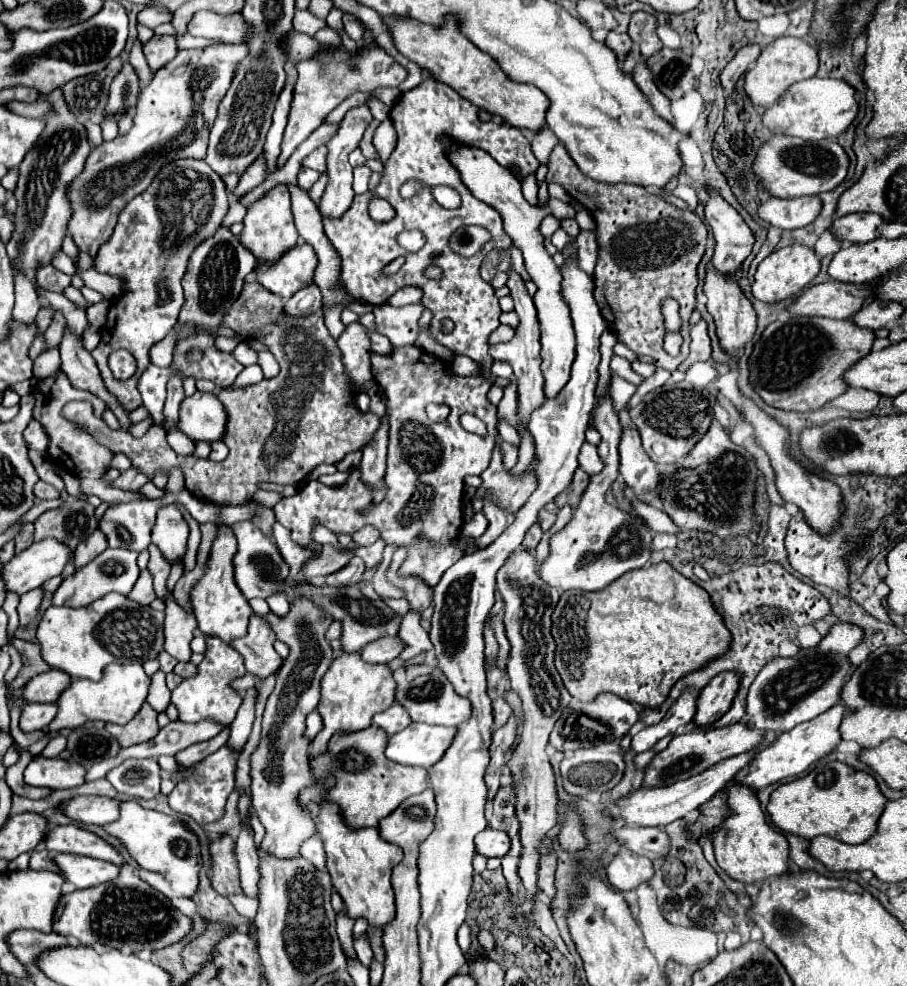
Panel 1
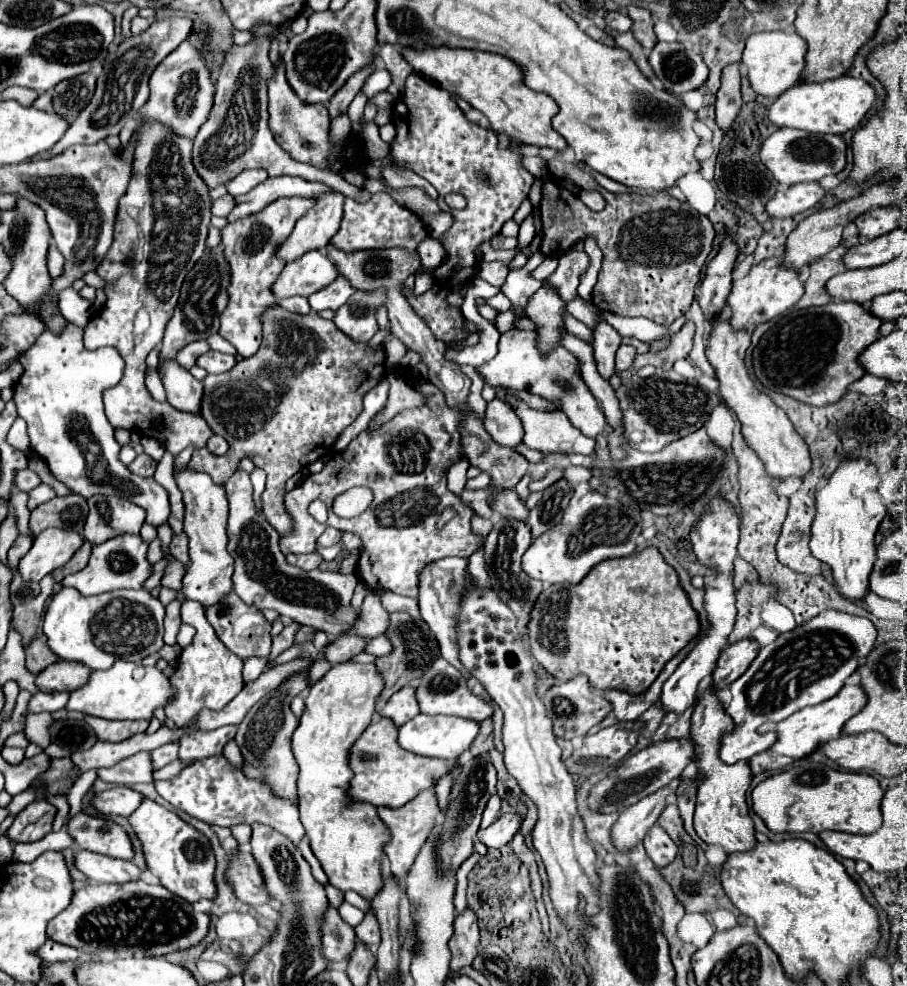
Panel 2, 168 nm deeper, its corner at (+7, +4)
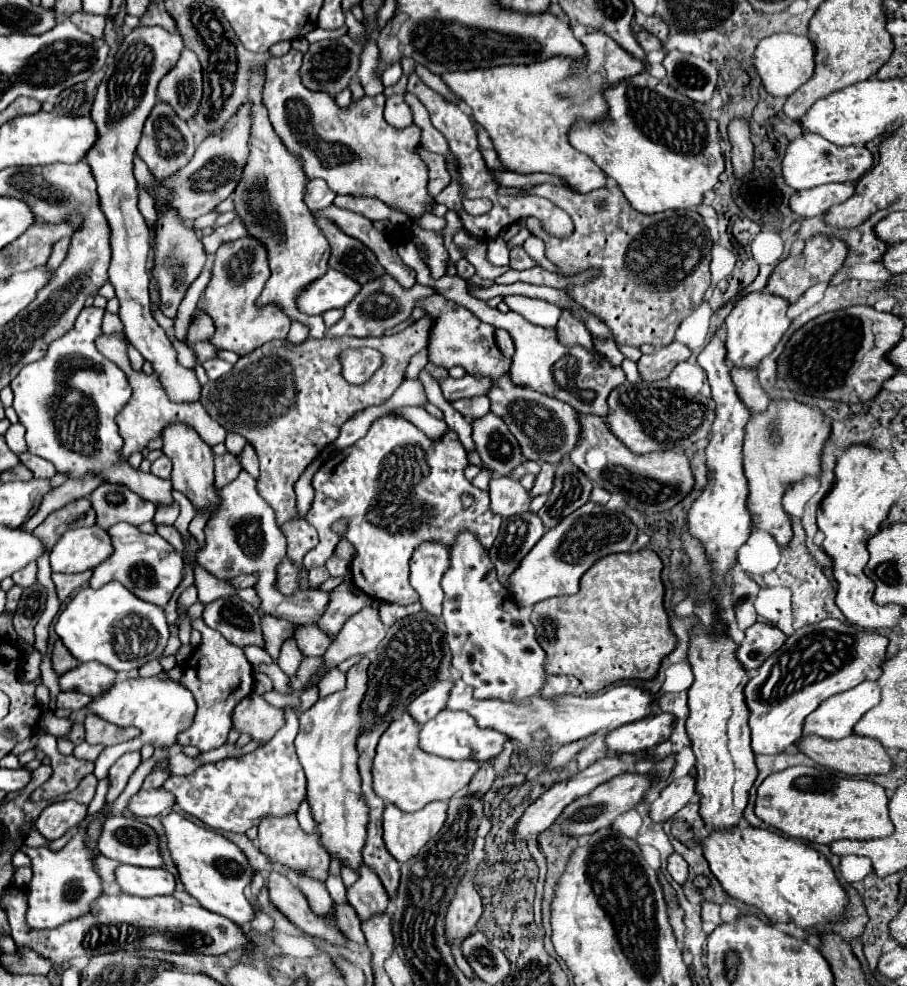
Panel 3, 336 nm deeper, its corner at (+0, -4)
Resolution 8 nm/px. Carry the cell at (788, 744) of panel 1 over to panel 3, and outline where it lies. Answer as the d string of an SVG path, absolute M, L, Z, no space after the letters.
M863 681L855 689L847 689L823 701L805 719L803 733L815 733L825 739L843 739L853 733L855 723L881 701L877 681Z

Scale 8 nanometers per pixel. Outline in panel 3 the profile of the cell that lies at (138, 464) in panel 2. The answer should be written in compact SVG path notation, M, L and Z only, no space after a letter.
M165 455L159 457L159 459L155 459L151 463L151 473L157 475L157 477L161 477L161 479L169 479L169 475L171 475L171 459L165 457Z

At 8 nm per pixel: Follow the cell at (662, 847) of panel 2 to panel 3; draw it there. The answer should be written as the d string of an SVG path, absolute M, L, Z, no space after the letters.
M673 853L669 857L669 863L667 863L667 869L671 873L671 877L679 883L679 885L685 885L685 881L689 879L689 873L687 873L687 863L683 857L679 857L677 853Z

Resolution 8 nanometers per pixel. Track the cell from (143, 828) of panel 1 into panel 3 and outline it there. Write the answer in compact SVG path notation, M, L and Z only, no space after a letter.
M181 813L163 815L163 825L167 833L167 843L171 857L179 869L181 881L189 895L193 895L205 909L221 913L236 924L248 923L255 917L255 909L247 900L245 887L251 883L255 869L251 867L245 853L213 829L205 829Z

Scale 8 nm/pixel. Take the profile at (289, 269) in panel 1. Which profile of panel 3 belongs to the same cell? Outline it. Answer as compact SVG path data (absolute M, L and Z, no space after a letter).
M329 269L325 277L317 279L309 289L305 289L305 293L301 293L301 301L297 303L303 313L323 315L329 309L345 309L359 289L361 285L351 277L345 277L345 273Z

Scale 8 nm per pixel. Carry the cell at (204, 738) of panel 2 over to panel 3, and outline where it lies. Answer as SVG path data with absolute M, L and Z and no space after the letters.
M193 621L193 629L201 631L203 639L201 645L193 651L191 659L185 663L181 685L185 685L193 693L197 701L197 715L193 725L185 733L181 733L179 741L195 745L199 751L211 751L225 743L227 733L231 729L233 707L251 693L253 669L251 663L245 659L241 647L231 645L225 637L221 637L221 633L209 629L203 621Z

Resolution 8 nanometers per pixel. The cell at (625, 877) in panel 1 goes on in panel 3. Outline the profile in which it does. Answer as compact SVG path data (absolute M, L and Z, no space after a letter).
M685 775L681 779L673 779L661 793L659 797L651 803L651 819L655 821L667 821L673 813L683 809L695 795L695 777Z

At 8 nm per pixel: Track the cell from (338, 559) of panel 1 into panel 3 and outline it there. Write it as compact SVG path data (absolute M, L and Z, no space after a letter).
M283 559L277 567L277 589L285 593L285 597L291 597L297 589L297 567L289 559Z

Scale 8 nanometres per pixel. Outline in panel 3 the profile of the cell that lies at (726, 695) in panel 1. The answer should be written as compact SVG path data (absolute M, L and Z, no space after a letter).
M757 621L745 631L745 639L737 649L737 659L747 671L753 671L761 667L761 663L771 653L775 653L785 643L785 639L787 635L779 627Z

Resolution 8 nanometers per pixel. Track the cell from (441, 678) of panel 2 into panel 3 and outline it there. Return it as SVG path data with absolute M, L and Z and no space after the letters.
M461 679L455 681L455 687L451 689L447 707L455 711L467 711L475 717L475 721L481 727L493 727L505 735L509 735L515 741L521 741L523 745L537 745L535 733L539 729L547 731L547 741L553 747L561 747L565 743L579 741L583 737L595 735L599 731L613 731L621 725L633 723L637 719L643 719L651 713L651 707L655 703L655 695L647 689L635 687L635 685L615 685L603 695L557 695L557 697L529 697L527 703L515 703L515 701L501 701L501 699L475 699L473 689L465 685Z

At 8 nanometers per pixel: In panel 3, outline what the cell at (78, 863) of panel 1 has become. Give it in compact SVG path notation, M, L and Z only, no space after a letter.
M121 865L117 871L117 885L123 893L137 897L171 895L175 891L175 877L165 869L145 869L133 865Z

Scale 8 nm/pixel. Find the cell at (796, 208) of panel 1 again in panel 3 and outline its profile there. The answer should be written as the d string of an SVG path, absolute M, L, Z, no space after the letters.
M827 183L819 185L817 189L805 189L797 191L789 205L791 211L795 211L801 217L815 217L815 215L825 215L829 207L847 201L855 191L853 183Z

